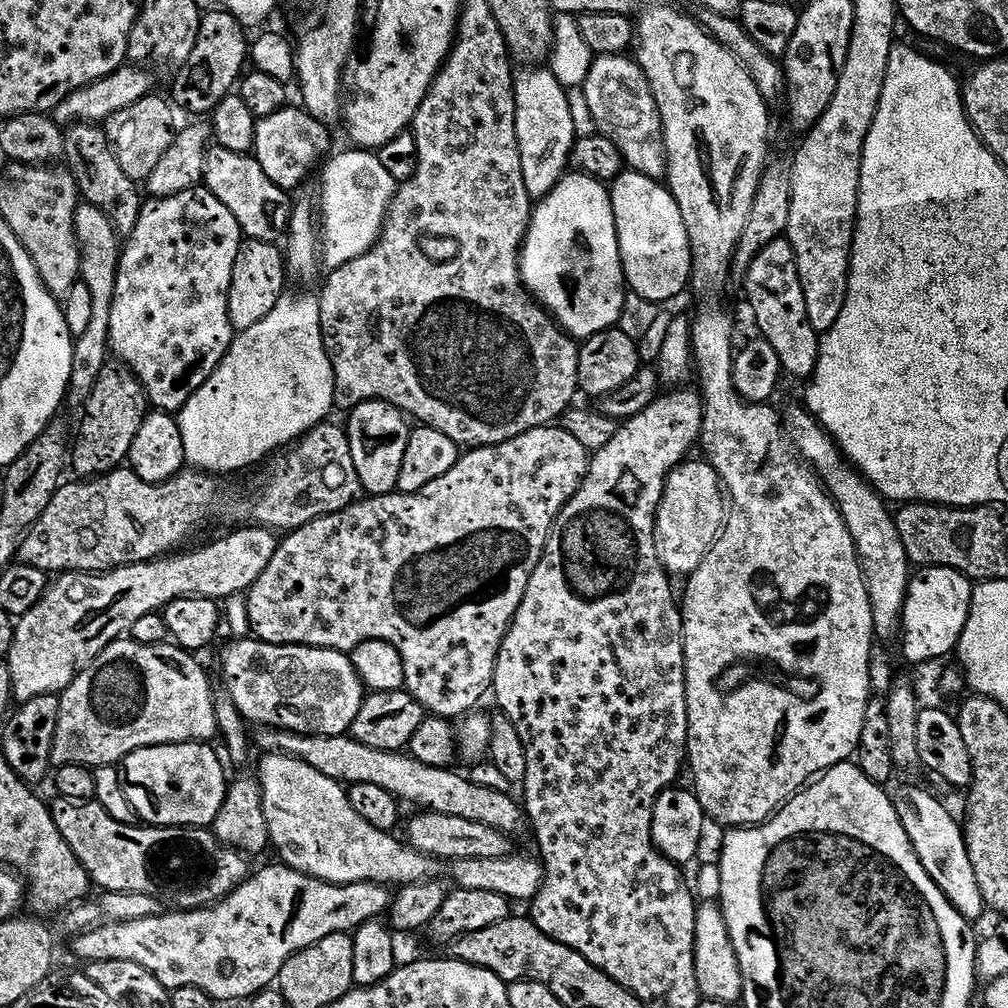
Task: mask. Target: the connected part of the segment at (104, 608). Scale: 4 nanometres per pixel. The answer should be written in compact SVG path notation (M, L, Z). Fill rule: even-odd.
M249 525L232 531L236 532L186 554L180 552L146 563L115 568L109 572L61 573L49 583L41 600L15 623L13 642L6 655L13 699L21 704L36 697L61 695L74 678L96 660L106 646L127 635L145 615L161 611L176 599L200 596L220 602L223 601L222 598L248 591L270 564L280 540L268 528Z

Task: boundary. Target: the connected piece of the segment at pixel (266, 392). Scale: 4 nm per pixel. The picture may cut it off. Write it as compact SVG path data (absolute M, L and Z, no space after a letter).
M285 294L280 297L279 302L258 322L258 326L250 326L250 330L239 333L233 339L232 345L228 348L228 353L222 358L222 362L214 370L214 374L196 393L189 398L186 406L178 413L178 423L182 434L182 446L184 447L185 461L193 469L204 474L221 474L220 472L240 472L243 468L248 468L251 464L256 464L259 460L267 461L273 454L279 453L285 446L304 436L310 429L318 424L323 424L329 419L328 411L336 404L336 375L332 369L332 363L328 357L328 351L322 338L322 326L320 325L320 302L315 295L312 296L291 296Z

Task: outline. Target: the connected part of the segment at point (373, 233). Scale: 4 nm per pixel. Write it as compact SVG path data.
M349 148L327 159L328 164L322 174L322 210L320 209L320 262L325 269L332 271L341 268L346 262L357 260L376 244L383 231L388 207L396 196L398 183L392 174L384 168L377 153L370 150Z

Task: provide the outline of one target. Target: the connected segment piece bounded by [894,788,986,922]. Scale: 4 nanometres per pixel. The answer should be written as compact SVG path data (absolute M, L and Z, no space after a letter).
M900 788L894 792L894 803L902 826L914 846L916 857L924 863L924 868L930 874L930 878L940 885L942 894L955 906L958 914L962 914L969 922L976 922L976 919L986 912L986 905L982 898L982 892L978 890L976 885L974 868L970 866L968 847L964 845L964 830L961 821L957 817L955 820L951 810L938 797L931 796L924 788Z

